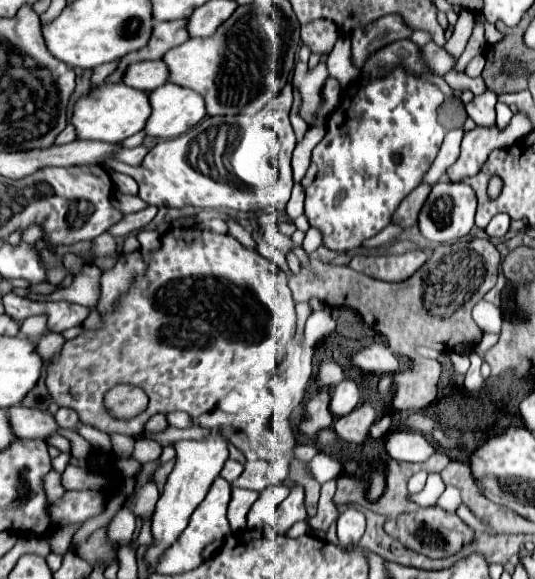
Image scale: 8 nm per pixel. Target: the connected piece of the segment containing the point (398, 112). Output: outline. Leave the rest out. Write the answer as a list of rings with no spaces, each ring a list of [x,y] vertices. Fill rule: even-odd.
[[[402,65],[390,69],[382,77],[366,79],[360,75],[346,87],[340,105],[326,121],[326,135],[314,147],[312,163],[302,179],[306,193],[304,215],[310,227],[322,233],[322,245],[326,249],[348,253],[392,223],[394,211],[402,199],[422,183],[442,147],[446,129],[436,121],[436,109],[442,101],[444,93],[438,85],[408,73]]]

